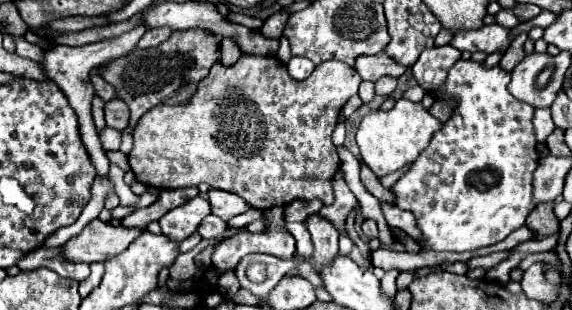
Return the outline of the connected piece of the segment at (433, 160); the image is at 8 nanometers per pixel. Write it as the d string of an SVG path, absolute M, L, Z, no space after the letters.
M458 60L448 72L444 88L434 94L434 98L456 98L458 106L440 134L432 138L424 154L412 164L410 172L392 186L398 200L396 206L410 210L418 220L418 228L424 232L422 248L436 252L468 252L492 246L522 228L530 212L536 208L532 198L532 178L538 166L538 140L532 124L534 108L508 92L508 78L510 72L500 66L486 68L480 62Z

